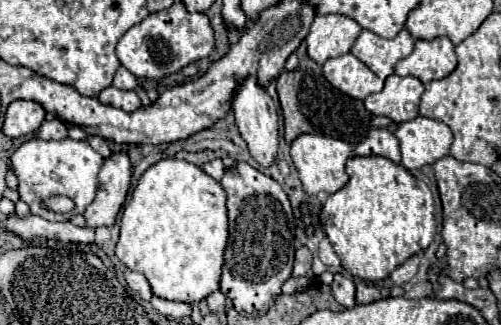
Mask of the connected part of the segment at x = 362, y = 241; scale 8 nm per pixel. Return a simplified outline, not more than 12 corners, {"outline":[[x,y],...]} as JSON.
{"outline":[[349,157],[323,205],[341,265],[381,281],[435,237],[433,195]]}

